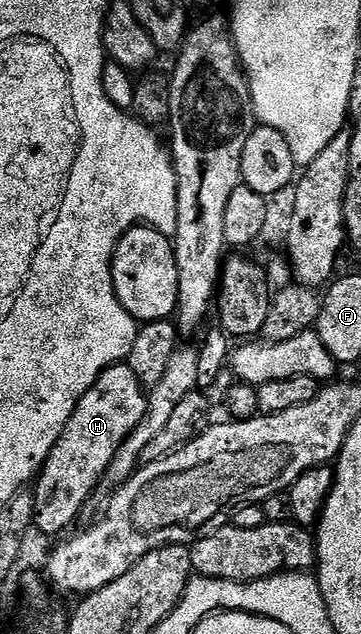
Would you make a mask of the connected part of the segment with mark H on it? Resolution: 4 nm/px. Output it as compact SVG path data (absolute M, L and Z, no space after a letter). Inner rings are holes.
M129 363L113 364L100 374L100 378L80 398L64 434L48 454L46 465L36 477L34 493L34 528L46 536L61 537L66 527L82 512L90 495L106 479L116 450L140 426L146 413L147 389L142 387L140 378L130 369Z

